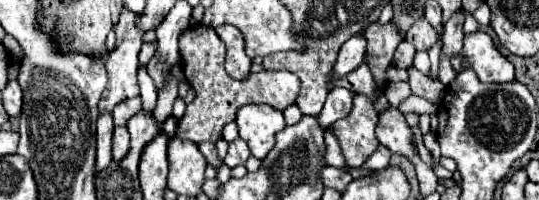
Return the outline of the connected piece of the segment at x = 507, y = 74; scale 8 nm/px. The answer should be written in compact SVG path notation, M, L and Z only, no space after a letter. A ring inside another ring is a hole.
M478 30L464 38L464 48L454 60L454 68L460 70L460 58L466 56L470 68L478 74L482 82L510 82L514 80L514 66L500 54L492 38Z

